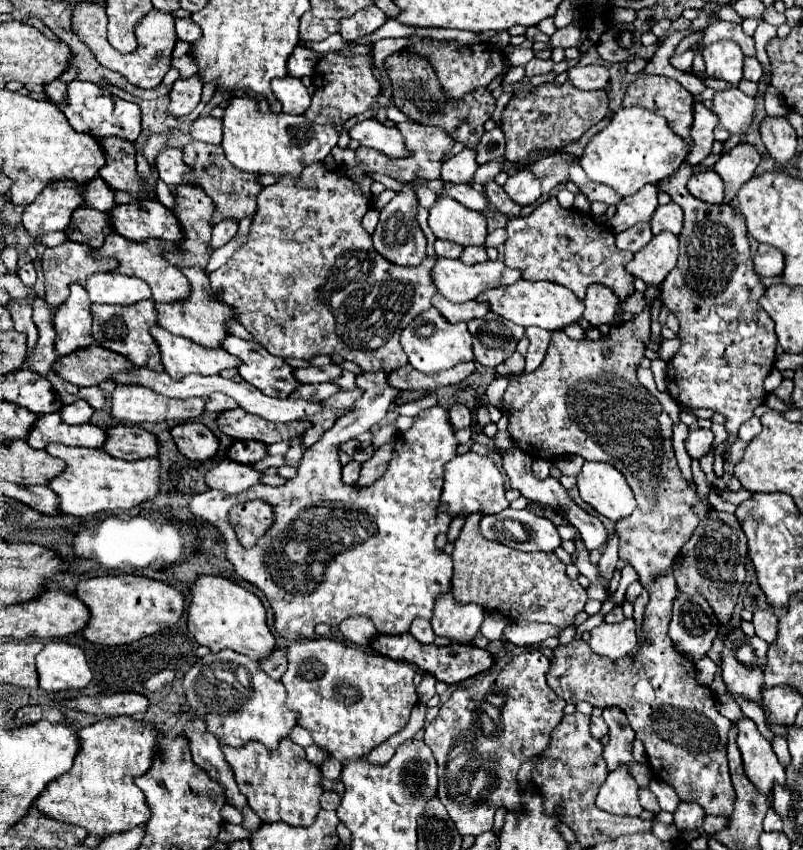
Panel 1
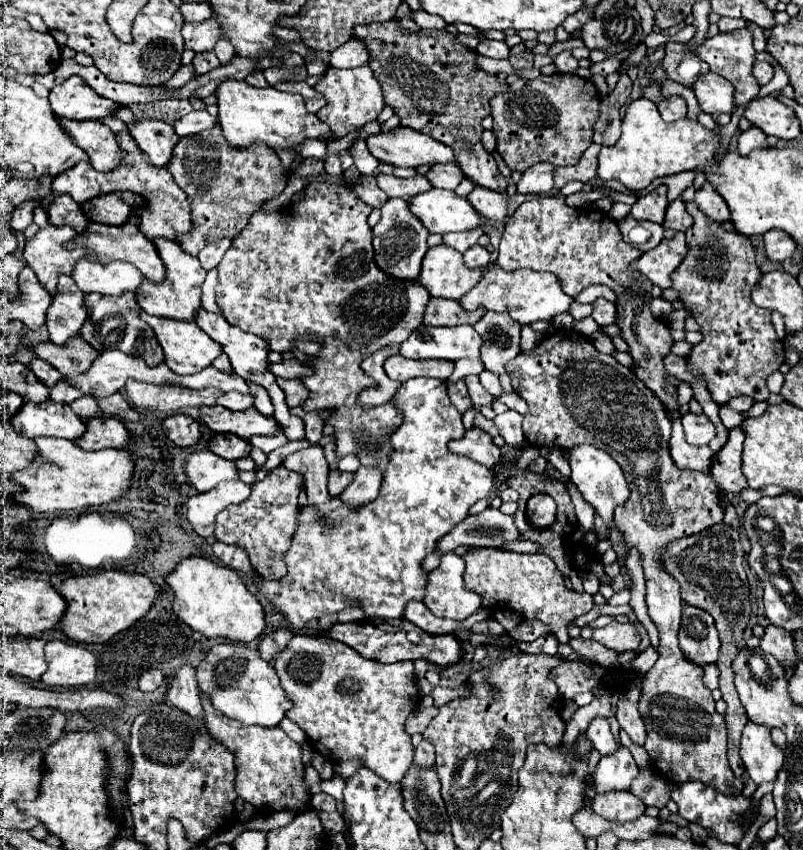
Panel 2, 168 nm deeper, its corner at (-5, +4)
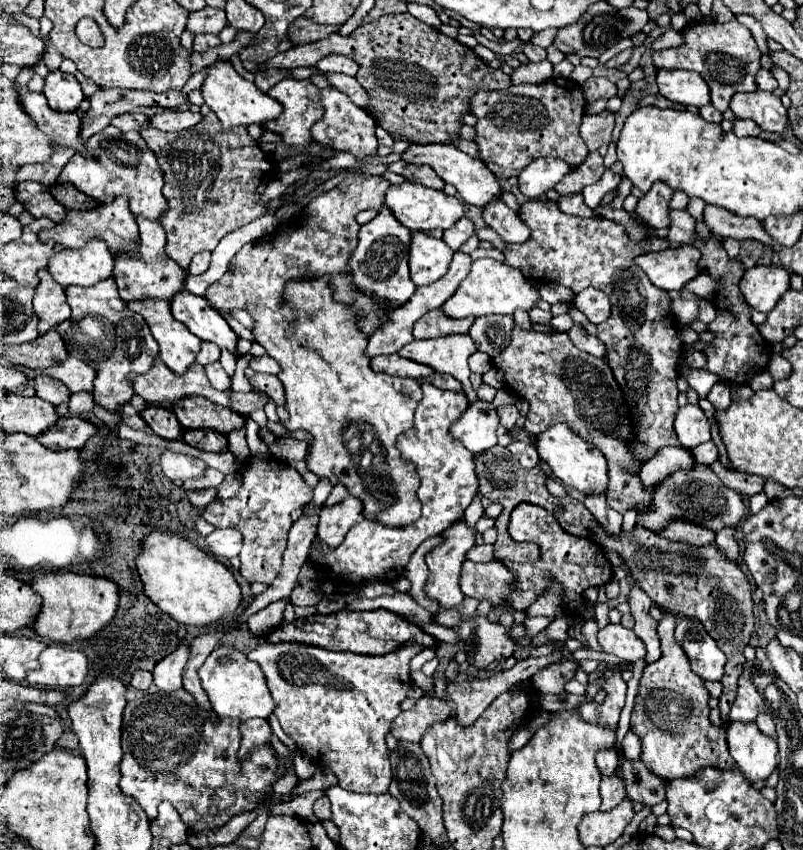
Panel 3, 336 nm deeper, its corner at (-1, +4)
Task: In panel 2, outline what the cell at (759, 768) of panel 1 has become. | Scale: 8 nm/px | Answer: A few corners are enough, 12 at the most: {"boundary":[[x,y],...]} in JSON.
{"boundary":[[749,721],[739,753],[751,781],[775,781],[785,753]]}

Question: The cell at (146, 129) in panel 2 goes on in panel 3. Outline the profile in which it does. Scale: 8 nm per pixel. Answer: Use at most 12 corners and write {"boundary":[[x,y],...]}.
{"boundary":[[123,113],[111,119],[111,125],[123,133],[139,131],[149,125],[149,119],[141,113]]}

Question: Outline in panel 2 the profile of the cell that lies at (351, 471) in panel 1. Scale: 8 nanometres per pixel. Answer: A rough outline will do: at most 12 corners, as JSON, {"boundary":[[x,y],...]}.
{"boundary":[[331,469],[329,495],[341,495],[353,473]]}

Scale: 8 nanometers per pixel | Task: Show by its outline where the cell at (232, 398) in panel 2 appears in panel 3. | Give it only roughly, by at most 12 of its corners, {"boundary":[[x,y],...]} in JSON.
{"boundary":[[255,391],[231,393],[231,409],[249,415],[267,405]]}

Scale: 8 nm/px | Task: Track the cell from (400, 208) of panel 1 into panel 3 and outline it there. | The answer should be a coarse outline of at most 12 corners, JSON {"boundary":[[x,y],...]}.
{"boundary":[[387,207],[359,229],[353,283],[379,307],[415,291],[411,231]]}

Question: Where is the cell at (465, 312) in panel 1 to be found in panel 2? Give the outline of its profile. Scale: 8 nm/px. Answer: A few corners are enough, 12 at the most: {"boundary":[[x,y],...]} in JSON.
{"boundary":[[431,297],[425,325],[475,325],[485,307],[465,311],[459,301]]}

